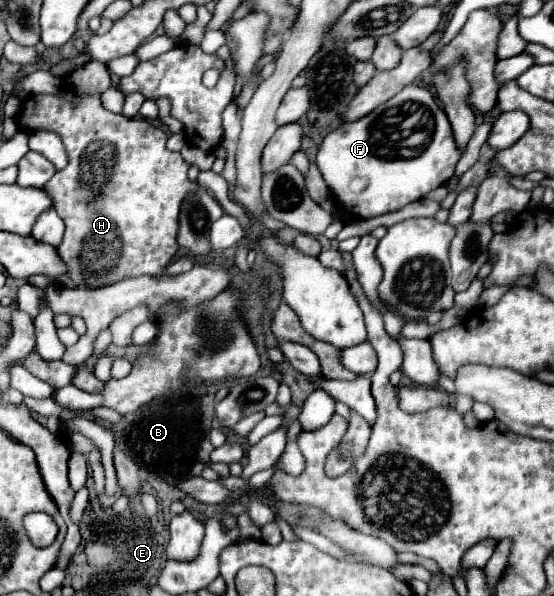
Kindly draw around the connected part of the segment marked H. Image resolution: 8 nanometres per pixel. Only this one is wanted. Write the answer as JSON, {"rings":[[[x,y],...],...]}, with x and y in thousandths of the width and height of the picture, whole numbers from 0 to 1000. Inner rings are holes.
{"rings":[[[103,156],[103,159],[60,159],[52,166],[45,166],[45,176],[38,180],[34,190],[29,195],[31,205],[38,218],[63,220],[63,216],[92,216],[99,223],[110,227],[110,237],[121,250],[121,260],[125,260],[125,277],[110,287],[103,287],[103,294],[92,300],[92,307],[85,307],[81,320],[99,334],[99,354],[106,357],[106,364],[114,367],[117,374],[117,398],[114,398],[114,408],[106,411],[103,424],[106,424],[106,435],[117,441],[121,448],[121,465],[139,478],[139,482],[190,482],[190,478],[204,478],[218,468],[229,468],[229,465],[255,465],[255,461],[273,461],[273,465],[287,465],[298,458],[298,448],[301,441],[309,438],[309,431],[316,428],[319,421],[319,384],[323,384],[323,351],[327,351],[327,337],[334,337],[334,331],[341,331],[345,324],[352,324],[352,307],[345,307],[338,300],[338,287],[341,287],[341,273],[330,270],[330,263],[323,257],[312,257],[298,247],[305,227],[298,223],[298,216],[276,210],[273,203],[265,200],[229,200],[222,193],[208,193],[193,183],[186,183],[182,176],[182,156],[139,156],[132,159],[135,166],[125,169],[117,163],[117,156]]]}

